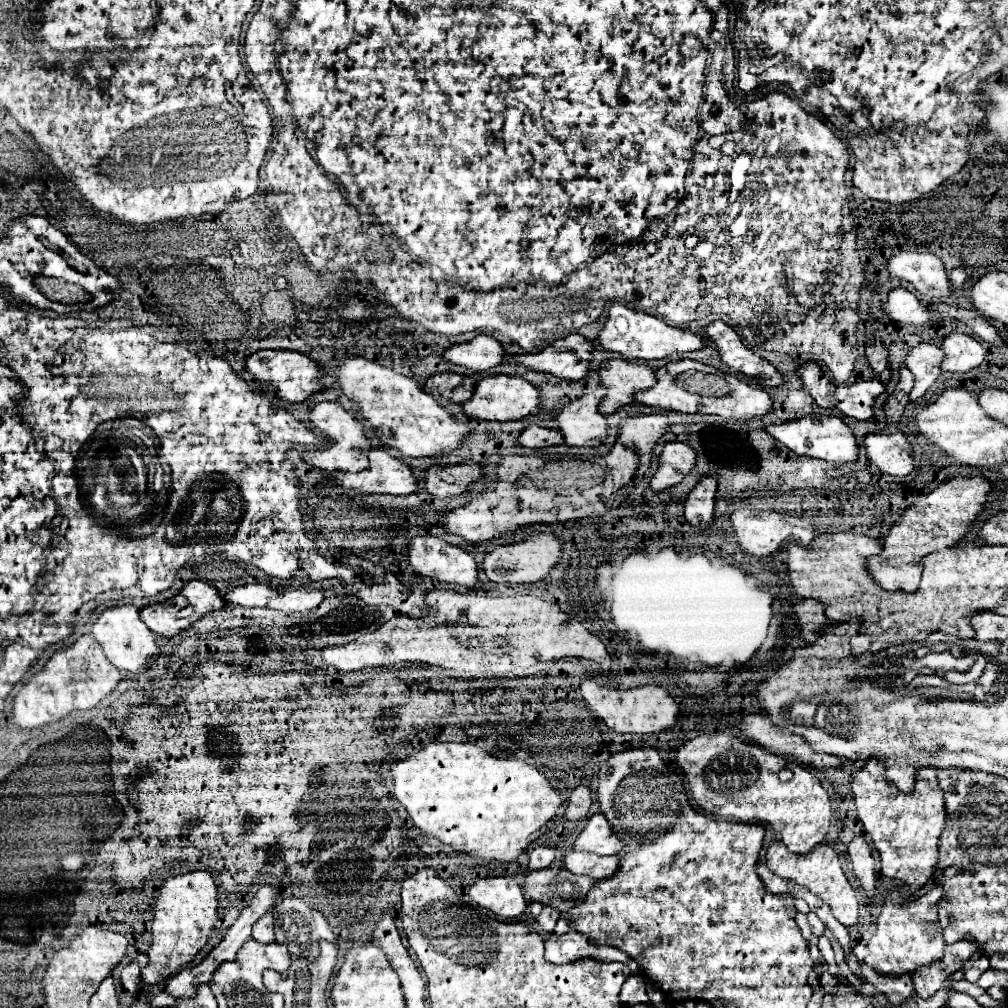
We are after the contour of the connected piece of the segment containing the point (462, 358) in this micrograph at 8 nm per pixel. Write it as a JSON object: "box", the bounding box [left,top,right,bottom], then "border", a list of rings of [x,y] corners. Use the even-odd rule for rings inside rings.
{"box":[444,336,506,372],"border":[[[476,336],[472,342],[456,344],[446,350],[444,358],[458,366],[466,366],[474,372],[486,372],[504,362],[506,350],[492,336]]]}

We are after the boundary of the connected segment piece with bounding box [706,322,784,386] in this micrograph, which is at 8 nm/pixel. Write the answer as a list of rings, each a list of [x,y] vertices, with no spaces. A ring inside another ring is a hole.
[[[724,322],[710,324],[706,330],[706,338],[718,346],[722,360],[730,368],[742,372],[748,378],[760,378],[768,386],[784,384],[784,376],[768,360],[760,358],[750,348],[746,348],[736,330],[730,328],[728,324]]]

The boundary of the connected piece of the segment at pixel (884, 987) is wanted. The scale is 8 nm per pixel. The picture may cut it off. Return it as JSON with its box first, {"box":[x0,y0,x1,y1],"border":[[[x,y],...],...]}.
{"box":[860,966,914,1006],"border":[[[864,966],[864,976],[868,982],[862,982],[864,986],[860,986],[860,990],[864,994],[872,994],[872,992],[882,992],[890,1004],[900,1006],[906,1004],[906,1000],[914,994],[914,984],[912,978],[902,974],[902,976],[884,976],[874,972],[872,968]]]}

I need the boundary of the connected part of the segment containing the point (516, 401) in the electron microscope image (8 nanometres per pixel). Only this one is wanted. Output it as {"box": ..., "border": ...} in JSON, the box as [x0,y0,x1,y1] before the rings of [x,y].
{"box":[464,376,540,420],"border":[[[490,376],[476,384],[476,392],[468,404],[464,404],[464,412],[472,418],[482,420],[522,420],[540,412],[540,392],[528,380],[518,376]]]}

